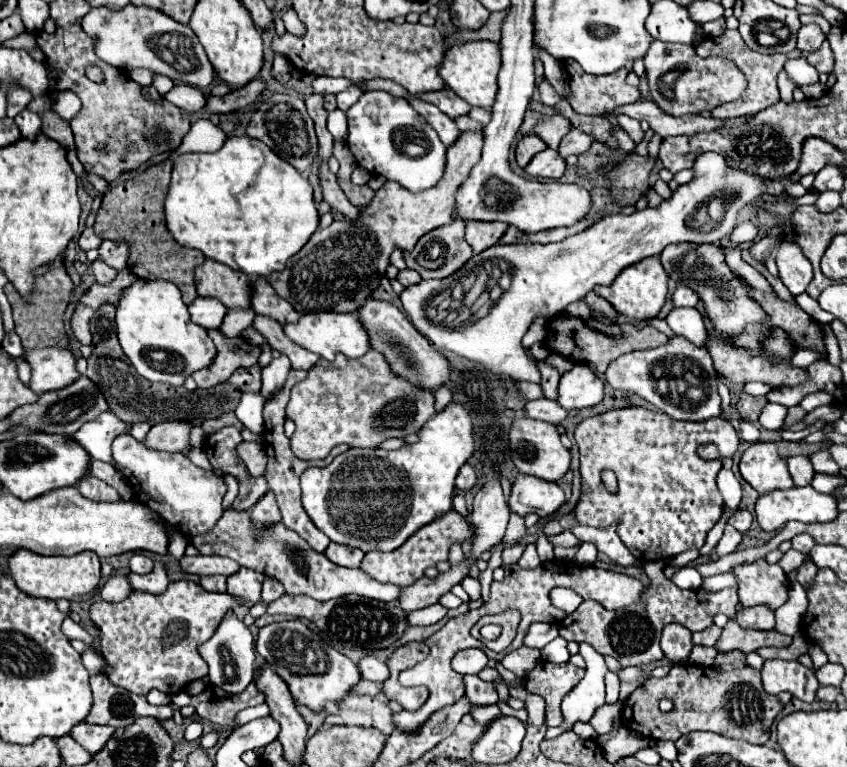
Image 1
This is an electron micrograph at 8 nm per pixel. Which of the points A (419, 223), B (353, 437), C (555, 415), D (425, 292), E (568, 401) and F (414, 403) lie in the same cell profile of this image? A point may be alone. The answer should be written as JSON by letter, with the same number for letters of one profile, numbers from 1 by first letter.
{"A":1,"B":2,"C":3,"D":4,"E":5,"F":2}

